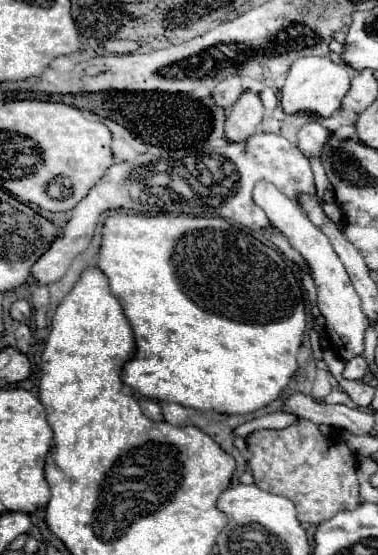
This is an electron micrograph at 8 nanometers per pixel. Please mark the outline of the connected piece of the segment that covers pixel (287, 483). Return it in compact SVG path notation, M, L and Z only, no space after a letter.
M300 420L294 426L288 426L284 430L256 430L248 436L248 450L252 452L252 458L248 460L256 486L290 498L296 504L298 510L298 520L300 522L310 522L310 524L320 524L324 520L330 520L336 516L336 512L342 510L354 510L358 508L358 478L356 478L356 456L350 452L344 440L332 440L324 434L320 434L318 426L310 420Z

